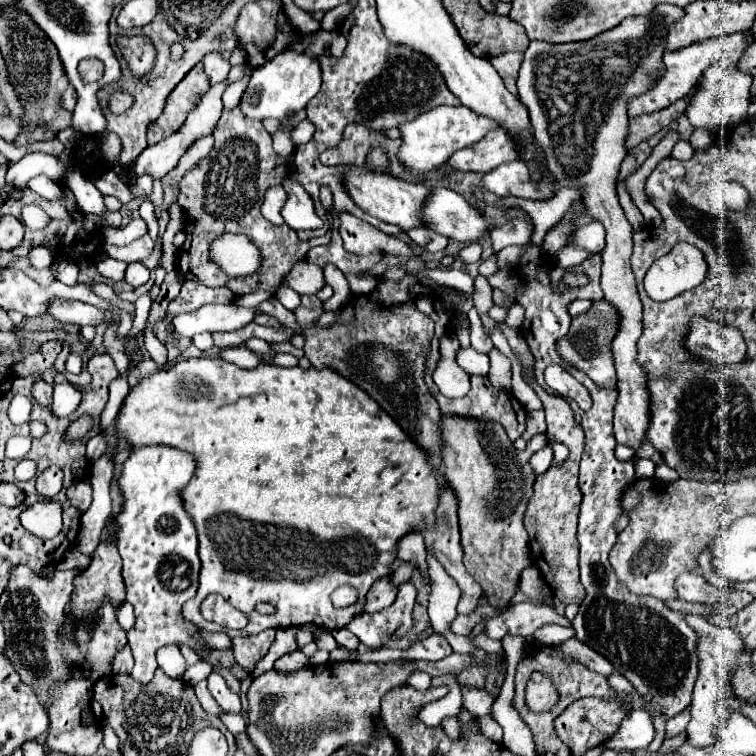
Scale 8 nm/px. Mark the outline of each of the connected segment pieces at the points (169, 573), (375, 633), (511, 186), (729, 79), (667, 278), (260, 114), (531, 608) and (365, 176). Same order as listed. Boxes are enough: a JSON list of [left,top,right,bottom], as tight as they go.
[[114,446,212,684],[346,580,416,650],[482,160,554,200],[686,62,752,130],[644,242,706,302],[240,50,320,120],[484,602,571,640],[342,166,430,232]]

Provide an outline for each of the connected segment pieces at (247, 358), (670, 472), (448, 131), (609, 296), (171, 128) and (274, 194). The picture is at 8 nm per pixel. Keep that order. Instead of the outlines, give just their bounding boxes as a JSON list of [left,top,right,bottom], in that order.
[[220,346,262,368],[654,464,678,482],[398,106,496,176],[518,4,684,450],[148,64,208,144],[262,186,286,224]]

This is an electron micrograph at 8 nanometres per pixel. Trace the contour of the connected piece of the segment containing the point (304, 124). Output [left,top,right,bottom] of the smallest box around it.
[292,118,316,146]

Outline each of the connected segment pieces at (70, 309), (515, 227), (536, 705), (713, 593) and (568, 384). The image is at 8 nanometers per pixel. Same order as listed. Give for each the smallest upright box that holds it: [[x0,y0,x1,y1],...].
[[48,300,108,326],[490,218,532,254],[526,672,558,712],[676,574,718,604],[544,366,592,410]]

